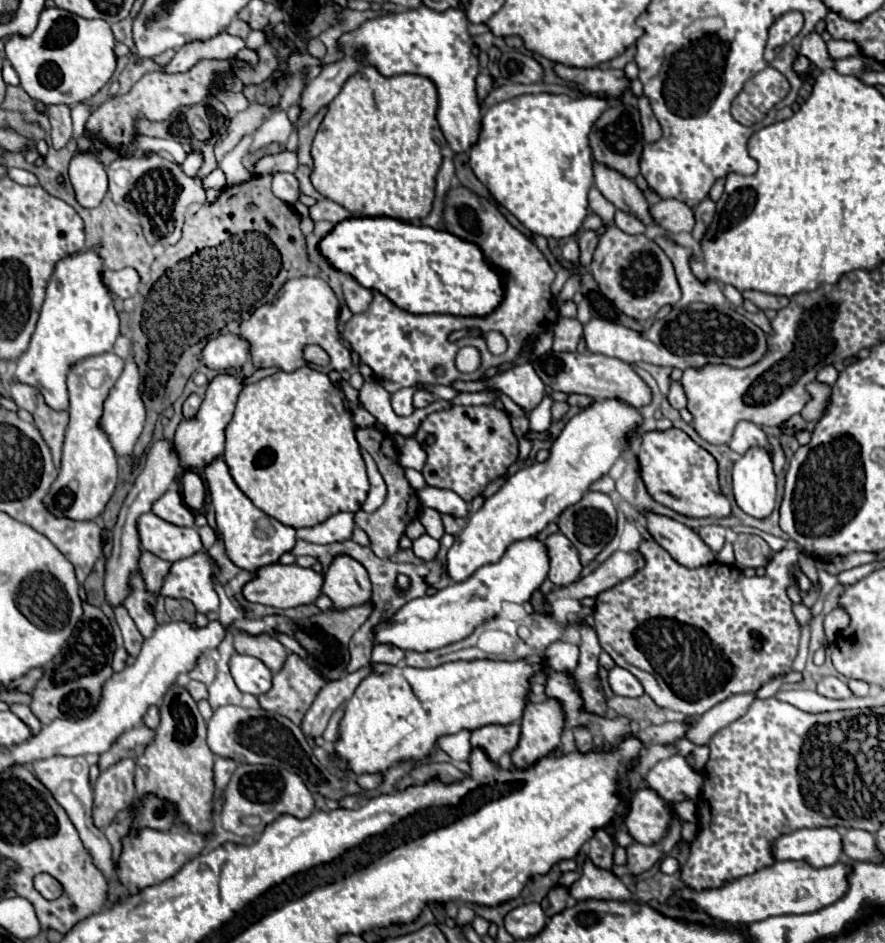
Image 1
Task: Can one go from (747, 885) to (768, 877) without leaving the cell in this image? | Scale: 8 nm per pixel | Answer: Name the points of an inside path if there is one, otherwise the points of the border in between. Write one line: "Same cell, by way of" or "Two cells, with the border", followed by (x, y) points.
Same cell, by way of (752, 889)

